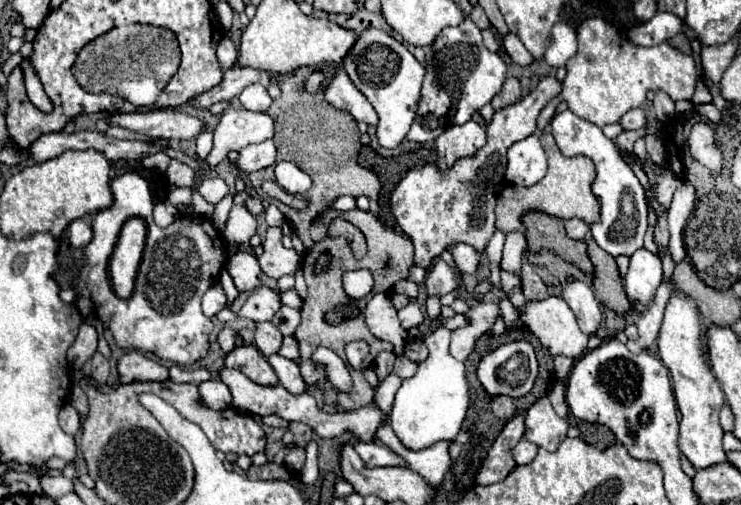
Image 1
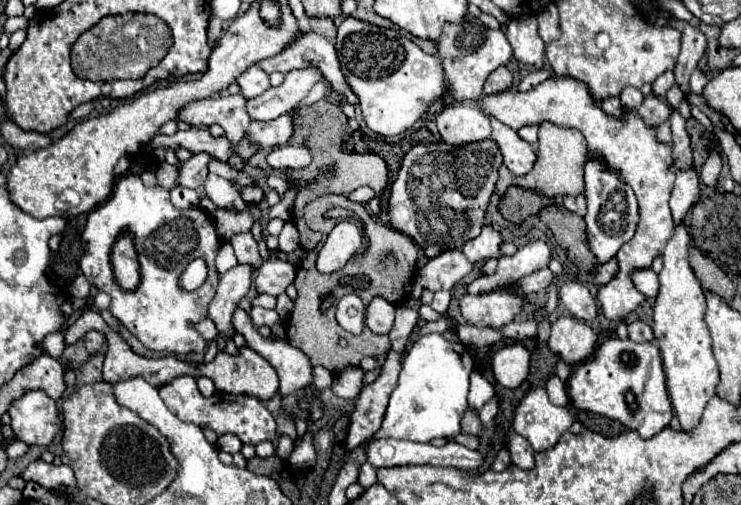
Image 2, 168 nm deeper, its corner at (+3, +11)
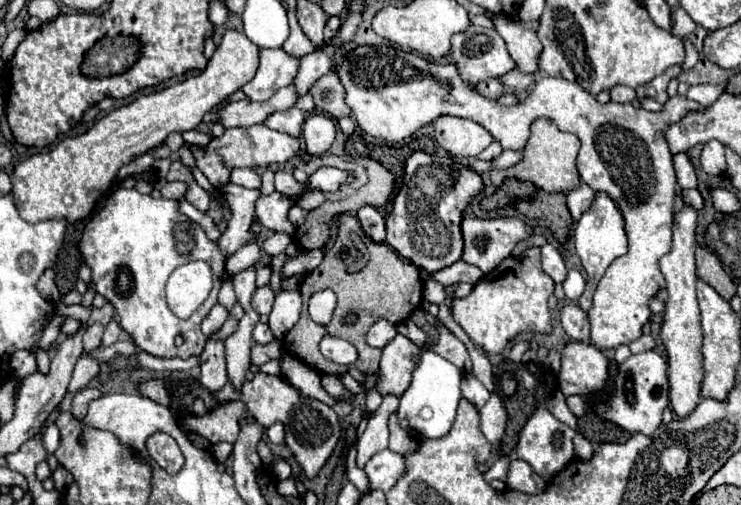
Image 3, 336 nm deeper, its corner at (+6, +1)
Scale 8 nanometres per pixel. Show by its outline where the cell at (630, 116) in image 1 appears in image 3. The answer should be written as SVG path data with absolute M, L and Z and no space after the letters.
M614 87L612 91L610 91L610 95L612 95L612 101L616 101L616 103L632 103L634 99L636 99L636 91L634 89L630 89L630 87Z

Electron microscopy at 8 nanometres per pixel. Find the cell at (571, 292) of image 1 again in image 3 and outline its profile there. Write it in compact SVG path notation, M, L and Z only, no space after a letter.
M566 303L560 309L560 321L566 331L566 335L574 341L590 341L590 321L588 313L578 307L578 303Z

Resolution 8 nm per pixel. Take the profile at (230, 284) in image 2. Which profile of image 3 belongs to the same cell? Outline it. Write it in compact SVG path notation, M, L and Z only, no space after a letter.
M210 337L204 353L200 355L200 385L210 389L210 391L218 391L226 385L228 375L226 375L226 347L224 341Z

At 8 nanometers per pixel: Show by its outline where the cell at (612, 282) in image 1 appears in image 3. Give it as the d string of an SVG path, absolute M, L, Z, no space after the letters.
M538 191L532 201L518 201L516 207L528 219L542 219L546 223L546 227L552 231L554 239L560 245L566 243L574 219L566 207L564 193Z

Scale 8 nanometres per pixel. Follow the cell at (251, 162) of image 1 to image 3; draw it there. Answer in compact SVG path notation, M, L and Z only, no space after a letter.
M290 107L286 111L276 111L264 121L266 127L280 133L288 133L292 137L298 137L302 133L302 123L304 123L304 111L296 107Z

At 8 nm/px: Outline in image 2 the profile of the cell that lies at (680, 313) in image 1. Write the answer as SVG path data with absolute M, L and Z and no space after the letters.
M681 221L663 251L665 265L659 273L661 289L653 307L653 333L663 357L667 391L685 431L693 429L701 421L703 409L707 401L715 395L715 387L719 383L719 369L711 351L711 335L707 333L705 325L705 293L689 265L689 243L691 237L687 233L687 225Z

